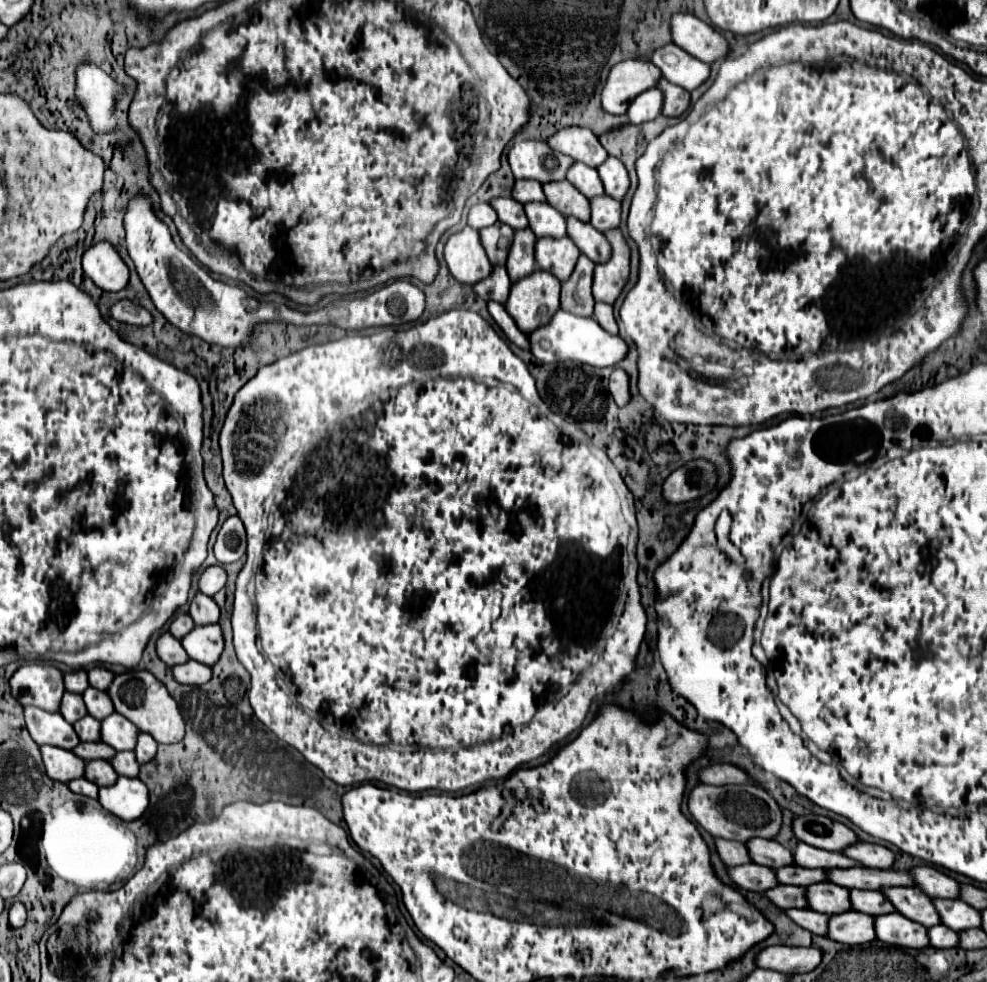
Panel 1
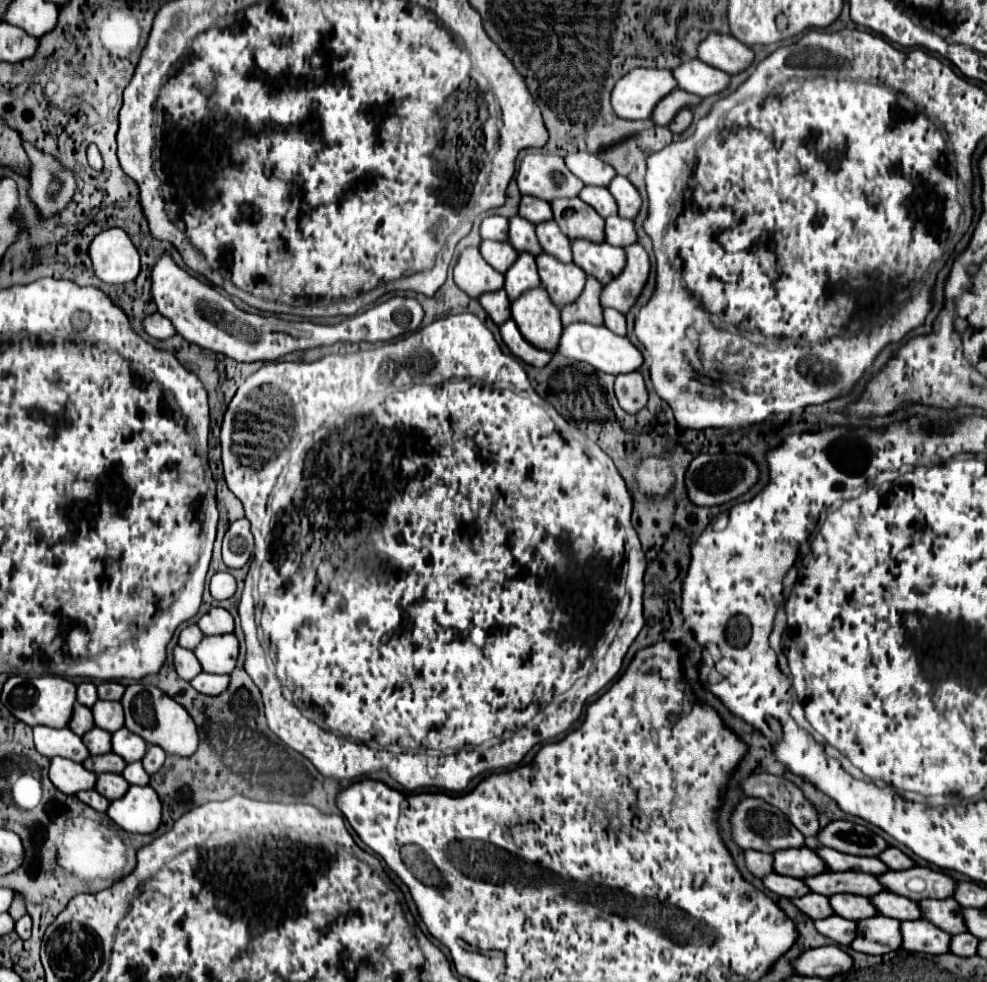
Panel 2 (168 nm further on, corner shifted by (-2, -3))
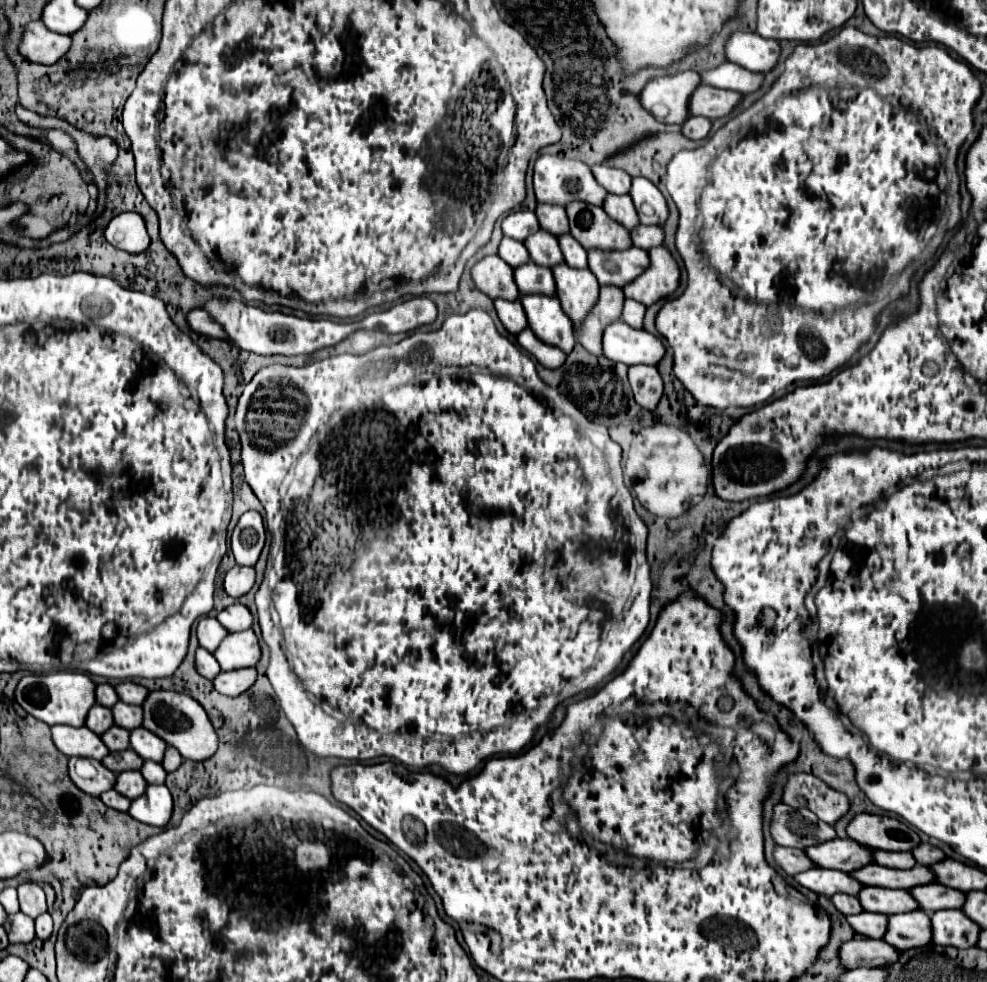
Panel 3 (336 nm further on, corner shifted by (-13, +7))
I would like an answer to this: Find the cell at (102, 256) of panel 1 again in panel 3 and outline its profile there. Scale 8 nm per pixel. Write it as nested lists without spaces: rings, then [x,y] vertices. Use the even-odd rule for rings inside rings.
[[[124,212],[114,216],[106,228],[106,240],[114,248],[120,248],[130,254],[140,254],[150,244],[146,222],[136,212]]]

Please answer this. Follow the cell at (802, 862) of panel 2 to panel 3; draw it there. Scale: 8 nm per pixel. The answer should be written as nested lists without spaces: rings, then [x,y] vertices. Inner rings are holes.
[[[836,838],[818,846],[812,846],[806,850],[806,854],[814,860],[814,864],[822,868],[842,870],[842,872],[854,872],[874,862],[872,852],[868,846],[854,842],[852,838]]]

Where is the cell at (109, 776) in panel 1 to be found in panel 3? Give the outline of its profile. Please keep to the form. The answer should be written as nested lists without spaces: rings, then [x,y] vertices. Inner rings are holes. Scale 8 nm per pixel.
[[[122,772],[118,774],[114,790],[120,792],[122,796],[128,796],[130,800],[140,798],[146,792],[146,780],[140,776],[140,772]]]

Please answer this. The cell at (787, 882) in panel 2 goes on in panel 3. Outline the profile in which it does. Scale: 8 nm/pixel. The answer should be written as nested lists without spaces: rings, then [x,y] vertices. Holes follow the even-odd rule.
[[[812,868],[806,872],[800,872],[794,876],[796,882],[816,894],[824,896],[834,896],[838,892],[858,896],[864,884],[854,880],[850,874],[840,872],[840,870],[824,870],[824,868]]]

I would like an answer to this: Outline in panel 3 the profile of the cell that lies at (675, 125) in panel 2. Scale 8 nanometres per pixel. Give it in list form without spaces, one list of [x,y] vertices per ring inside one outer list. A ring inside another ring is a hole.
[[[692,116],[692,120],[686,120],[682,126],[682,134],[690,140],[704,140],[712,128],[712,122],[702,116]]]

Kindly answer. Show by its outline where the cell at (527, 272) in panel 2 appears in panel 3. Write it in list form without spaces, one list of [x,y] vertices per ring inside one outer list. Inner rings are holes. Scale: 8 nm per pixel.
[[[528,262],[520,268],[514,270],[514,278],[518,284],[518,290],[524,294],[544,294],[544,296],[554,296],[556,284],[552,270],[540,268],[534,262]]]

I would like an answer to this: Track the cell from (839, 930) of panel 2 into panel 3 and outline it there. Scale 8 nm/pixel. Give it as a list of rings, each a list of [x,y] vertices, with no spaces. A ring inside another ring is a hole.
[[[862,912],[862,914],[852,914],[848,916],[850,926],[868,938],[884,938],[886,928],[888,928],[888,916],[884,914],[874,914],[874,912]]]

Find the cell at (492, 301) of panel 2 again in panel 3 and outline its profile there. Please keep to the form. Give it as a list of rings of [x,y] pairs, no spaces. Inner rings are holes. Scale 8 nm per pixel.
[[[496,300],[496,312],[498,312],[498,318],[500,322],[504,324],[504,328],[510,332],[510,334],[520,334],[526,326],[528,326],[528,320],[526,320],[526,314],[524,314],[524,308],[520,304],[520,300],[516,302],[508,302],[508,300]]]

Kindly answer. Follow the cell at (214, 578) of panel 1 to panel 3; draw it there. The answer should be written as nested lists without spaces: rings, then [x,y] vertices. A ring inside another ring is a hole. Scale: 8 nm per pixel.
[[[234,566],[232,570],[226,572],[224,578],[224,590],[228,596],[232,598],[240,598],[246,592],[250,592],[250,588],[256,582],[256,572],[254,568],[246,568],[246,566]]]

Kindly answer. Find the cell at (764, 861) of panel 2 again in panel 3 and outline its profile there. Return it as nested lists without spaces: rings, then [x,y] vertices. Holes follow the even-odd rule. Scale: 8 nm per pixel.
[[[776,846],[774,848],[774,858],[776,862],[780,864],[780,868],[790,874],[790,876],[796,876],[804,870],[810,870],[810,868],[816,868],[814,862],[806,856],[804,850],[798,850],[798,848],[782,848],[782,846]]]

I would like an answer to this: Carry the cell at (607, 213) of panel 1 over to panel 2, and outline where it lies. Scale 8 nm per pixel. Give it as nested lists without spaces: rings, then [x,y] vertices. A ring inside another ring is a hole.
[[[619,214],[605,218],[605,242],[611,246],[629,246],[631,242],[637,242],[637,234],[633,228],[633,222],[627,218],[621,218]]]

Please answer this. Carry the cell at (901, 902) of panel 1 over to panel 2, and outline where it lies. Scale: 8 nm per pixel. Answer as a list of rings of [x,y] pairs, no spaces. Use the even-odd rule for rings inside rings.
[[[927,898],[917,902],[919,910],[921,910],[921,918],[935,924],[937,928],[941,928],[947,934],[961,934],[967,928],[963,926],[963,918],[961,918],[961,906],[953,900],[953,898],[943,898],[943,900],[935,900],[935,898]]]

